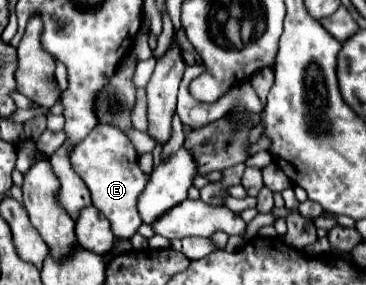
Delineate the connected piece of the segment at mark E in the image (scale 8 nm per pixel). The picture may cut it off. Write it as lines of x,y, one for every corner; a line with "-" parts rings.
98,123
94,131
86,139
82,139
74,147
74,151
70,151
70,161
72,169
82,177
82,181
90,189
94,207
104,213
104,217
110,221
114,235
130,239
142,225
136,211
136,201
148,183
148,175
140,171
138,155
124,131
108,123

